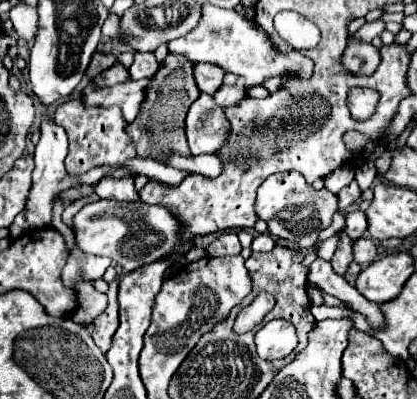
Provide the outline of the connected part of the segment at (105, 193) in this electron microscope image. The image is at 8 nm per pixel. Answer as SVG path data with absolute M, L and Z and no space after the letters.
M104 175L94 191L100 195L100 199L116 199L116 201L138 201L138 191L134 189L134 179L132 177L120 177L112 179Z

